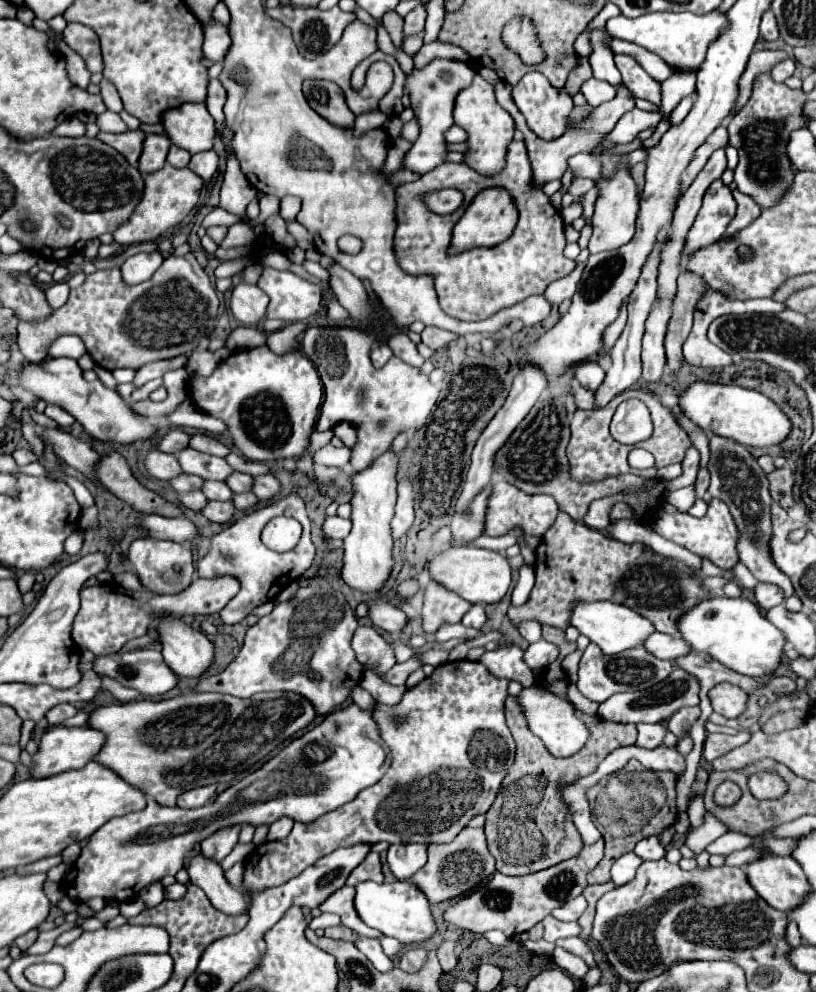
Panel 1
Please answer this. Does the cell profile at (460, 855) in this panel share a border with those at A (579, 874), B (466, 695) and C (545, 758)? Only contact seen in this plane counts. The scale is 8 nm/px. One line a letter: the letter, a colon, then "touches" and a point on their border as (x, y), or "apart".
A: touches (474, 889)
B: touches (448, 841)
C: touches (489, 850)

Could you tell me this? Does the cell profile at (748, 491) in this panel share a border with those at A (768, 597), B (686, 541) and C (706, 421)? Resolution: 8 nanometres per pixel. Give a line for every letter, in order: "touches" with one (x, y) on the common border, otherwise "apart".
A: touches (774, 584)
B: touches (734, 523)
C: touches (731, 439)

